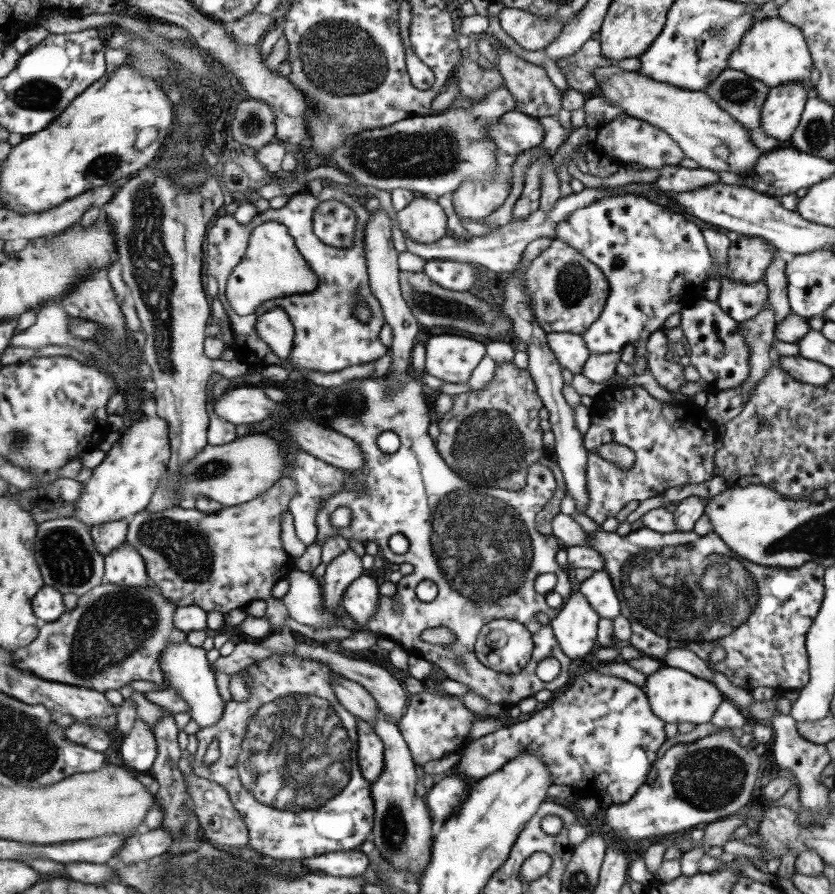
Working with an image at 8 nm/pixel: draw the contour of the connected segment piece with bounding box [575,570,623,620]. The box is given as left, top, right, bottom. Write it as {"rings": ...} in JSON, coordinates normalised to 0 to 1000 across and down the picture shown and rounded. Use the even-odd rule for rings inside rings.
{"rings":[[[722,638],[710,640],[710,644],[698,649],[696,653],[691,653],[689,660],[693,660],[703,669],[703,673],[710,678],[710,682],[717,687],[717,691],[737,694],[744,687],[746,678],[739,671],[739,662],[734,660],[734,651],[727,640],[722,640]]]}

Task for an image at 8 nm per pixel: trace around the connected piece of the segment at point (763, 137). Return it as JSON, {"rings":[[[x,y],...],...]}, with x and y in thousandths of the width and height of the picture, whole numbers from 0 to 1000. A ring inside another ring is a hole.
{"rings":[[[871,76],[871,78],[866,78],[866,81],[849,94],[847,105],[849,105],[849,110],[851,110],[856,116],[861,116],[861,121],[866,121],[878,134],[883,134],[890,143],[897,143],[897,145],[899,145],[897,152],[899,152],[899,159],[902,159],[907,166],[911,166],[911,168],[916,168],[916,170],[933,166],[933,157],[919,152],[919,150],[911,145],[911,136],[909,136],[914,114],[916,114],[916,110],[919,110],[919,105],[921,105],[921,98],[919,98],[914,92],[902,89],[902,87],[897,87],[897,85],[892,85],[892,83],[883,81],[883,78],[873,78],[873,76]]]}

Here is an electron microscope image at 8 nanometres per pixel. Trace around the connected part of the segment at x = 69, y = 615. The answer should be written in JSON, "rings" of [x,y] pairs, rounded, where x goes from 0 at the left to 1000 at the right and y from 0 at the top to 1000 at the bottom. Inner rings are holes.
{"rings":[[[178,647],[181,655],[138,655],[123,651],[102,667],[90,682],[80,682],[68,696],[51,696],[47,714],[23,725],[16,732],[18,745],[42,752],[44,756],[109,770],[116,774],[143,772],[162,761],[178,761],[193,767],[198,752],[193,747],[193,734],[205,718],[222,718],[224,707],[214,705],[210,689],[214,676],[198,667],[198,662]]]}

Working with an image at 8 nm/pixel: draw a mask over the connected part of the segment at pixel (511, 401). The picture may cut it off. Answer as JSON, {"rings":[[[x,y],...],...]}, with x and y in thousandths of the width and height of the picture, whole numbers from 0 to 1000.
{"rings":[[[598,407],[593,423],[578,436],[569,441],[550,441],[543,443],[543,459],[531,465],[526,472],[528,488],[523,490],[523,499],[535,519],[559,539],[583,544],[583,546],[605,546],[622,550],[634,541],[636,521],[643,517],[653,517],[655,503],[650,497],[650,481],[646,461],[653,456],[650,443],[646,441],[646,432],[641,421],[634,414],[622,412],[619,407]]]}

